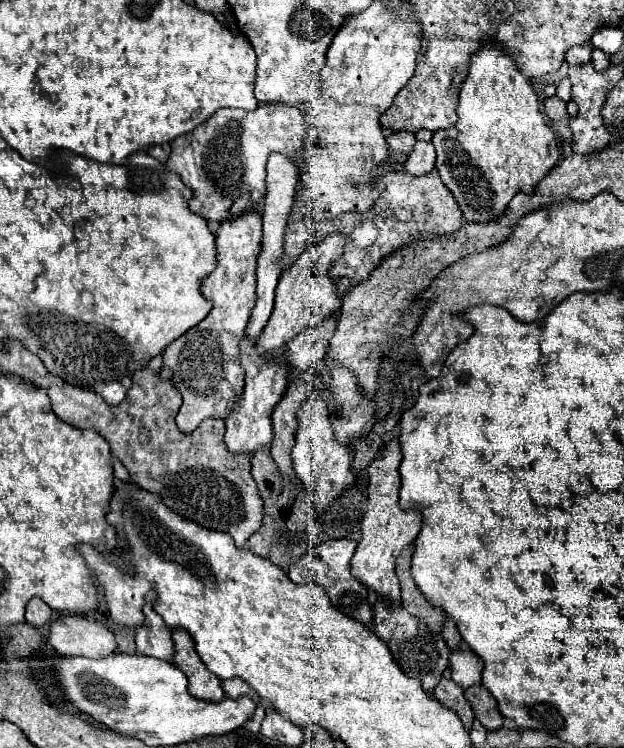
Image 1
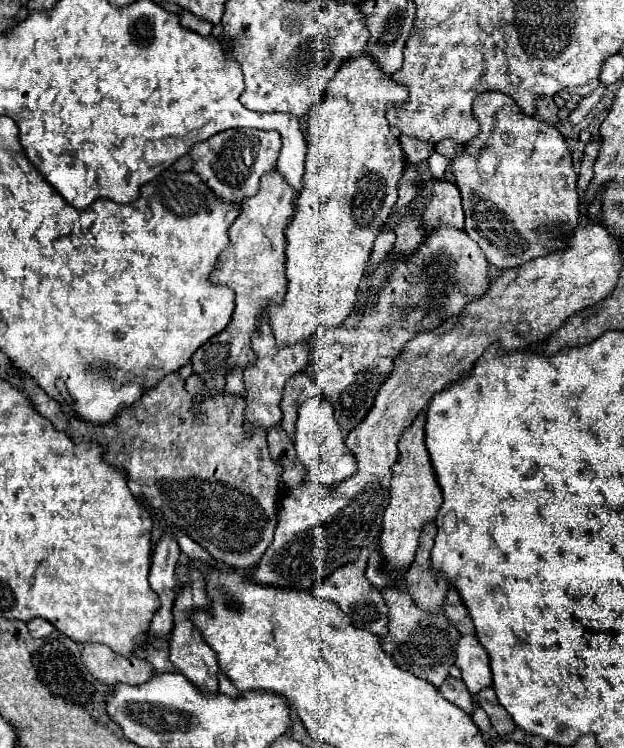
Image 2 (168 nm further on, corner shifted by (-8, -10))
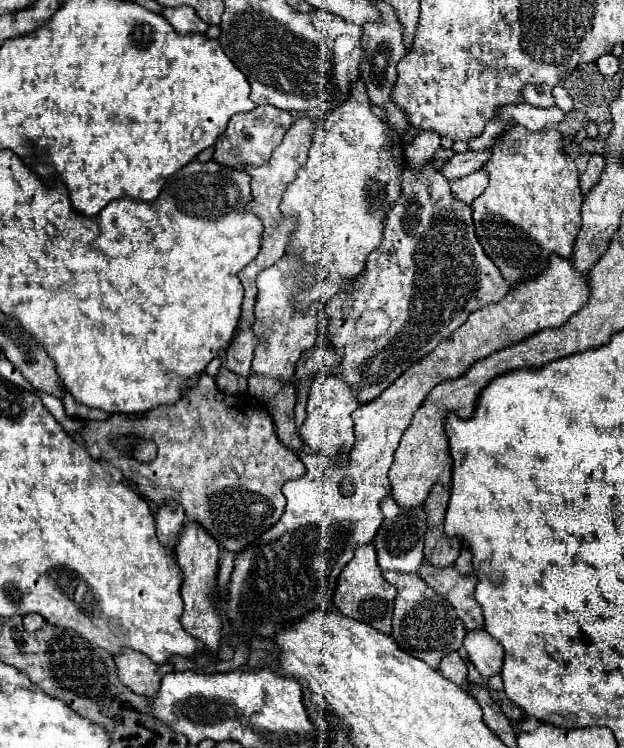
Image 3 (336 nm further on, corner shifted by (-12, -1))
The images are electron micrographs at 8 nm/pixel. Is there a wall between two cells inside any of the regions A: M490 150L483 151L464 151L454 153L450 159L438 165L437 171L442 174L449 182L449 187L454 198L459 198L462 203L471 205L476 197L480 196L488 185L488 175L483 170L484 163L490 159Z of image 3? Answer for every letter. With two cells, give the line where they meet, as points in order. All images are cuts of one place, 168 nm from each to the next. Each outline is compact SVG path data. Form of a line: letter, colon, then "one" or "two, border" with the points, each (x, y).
A: two, border (482, 170), (469, 172), (449, 182)

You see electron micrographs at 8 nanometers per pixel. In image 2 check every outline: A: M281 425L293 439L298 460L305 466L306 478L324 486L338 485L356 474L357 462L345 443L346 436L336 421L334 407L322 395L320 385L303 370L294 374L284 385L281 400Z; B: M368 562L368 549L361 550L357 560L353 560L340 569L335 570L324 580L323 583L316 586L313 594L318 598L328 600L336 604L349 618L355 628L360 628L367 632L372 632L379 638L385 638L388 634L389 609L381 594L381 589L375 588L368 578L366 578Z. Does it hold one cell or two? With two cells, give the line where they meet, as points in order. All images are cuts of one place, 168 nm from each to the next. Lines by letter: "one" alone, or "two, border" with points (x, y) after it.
A: two, border (321, 395), (309, 397), (297, 409), (293, 438)
B: one

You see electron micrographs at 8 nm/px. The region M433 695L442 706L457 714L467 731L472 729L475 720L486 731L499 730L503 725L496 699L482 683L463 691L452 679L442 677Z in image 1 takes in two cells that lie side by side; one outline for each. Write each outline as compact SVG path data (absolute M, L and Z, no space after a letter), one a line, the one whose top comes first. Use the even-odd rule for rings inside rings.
M442 677L439 684L434 688L433 695L442 706L457 714L465 730L469 731L472 729L475 716L472 713L470 704L466 701L464 691L456 682Z
M482 683L466 689L464 696L470 704L475 720L479 720L480 725L484 726L486 731L496 731L502 727L503 717L496 699Z

